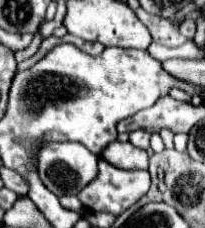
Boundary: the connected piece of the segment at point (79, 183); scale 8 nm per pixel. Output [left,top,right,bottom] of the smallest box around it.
[37,143,99,197]

